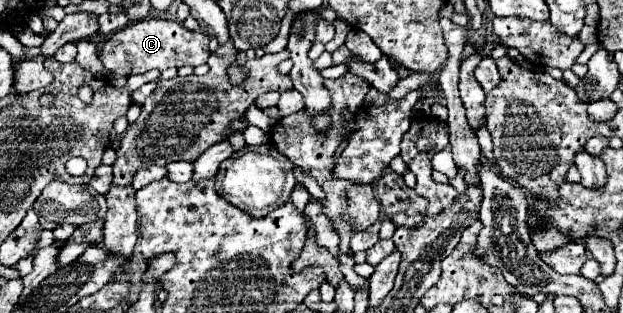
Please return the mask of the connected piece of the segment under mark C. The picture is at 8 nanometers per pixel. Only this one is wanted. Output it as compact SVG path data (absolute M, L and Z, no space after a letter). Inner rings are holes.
M145 17L135 25L127 25L127 29L117 31L109 39L101 43L103 47L97 51L103 67L113 75L135 75L147 73L151 69L165 71L167 67L183 67L183 65L203 65L209 57L209 37L205 33L195 33L185 29L183 25L161 19L161 17Z

